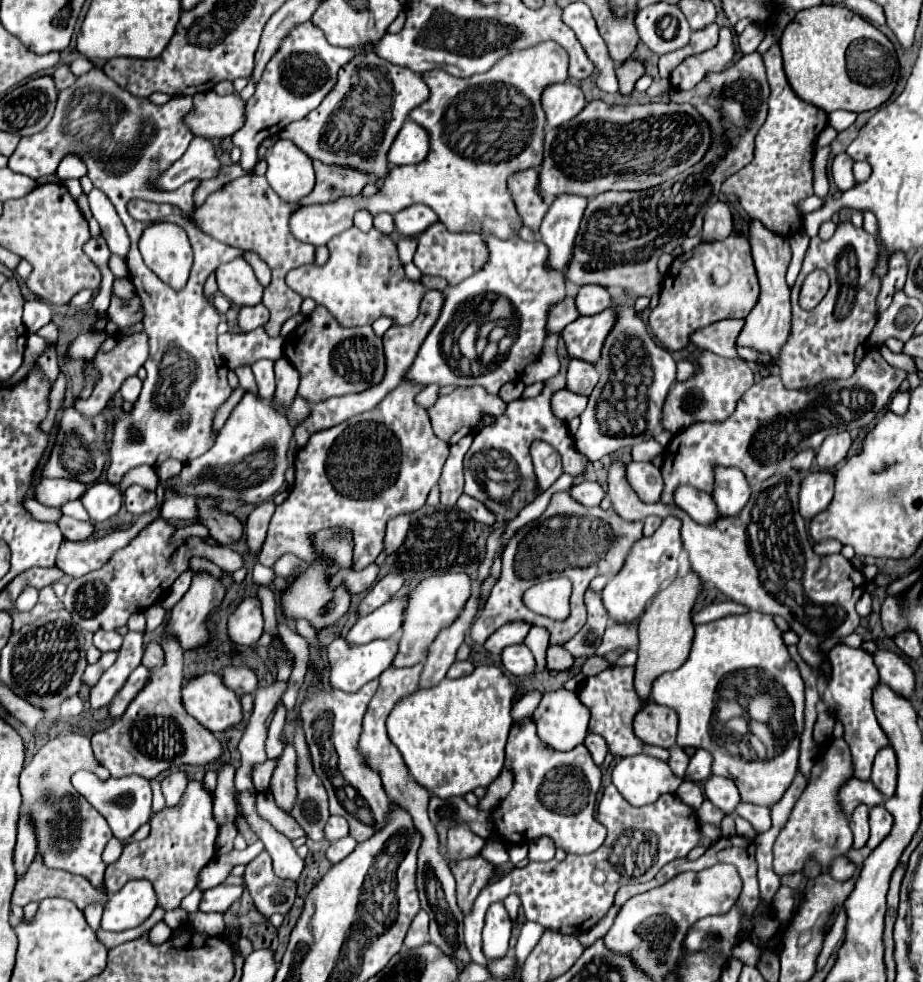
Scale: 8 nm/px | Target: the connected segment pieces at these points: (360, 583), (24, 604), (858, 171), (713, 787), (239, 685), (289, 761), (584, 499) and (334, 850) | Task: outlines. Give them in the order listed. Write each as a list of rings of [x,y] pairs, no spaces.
[[[371,563],[369,567],[365,567],[361,571],[337,573],[333,579],[333,585],[337,581],[337,583],[345,583],[349,587],[349,591],[353,591],[353,593],[365,593],[377,581],[377,573],[379,573],[379,565]]]
[[[25,587],[21,591],[21,595],[17,597],[17,601],[15,601],[15,605],[17,605],[19,611],[31,611],[35,603],[37,603],[37,591],[35,591],[35,587]]]
[[[855,161],[855,163],[853,163],[853,175],[855,175],[855,181],[857,181],[857,183],[865,181],[865,179],[871,175],[869,163],[865,163],[865,161]]]
[[[711,777],[707,783],[705,783],[705,797],[715,805],[719,807],[725,815],[733,813],[735,807],[739,805],[739,791],[735,787],[735,783],[731,779],[725,779],[725,777]]]
[[[235,665],[223,667],[221,677],[223,677],[225,687],[229,687],[239,697],[245,693],[255,693],[257,683],[259,683],[257,675],[249,667],[235,667]]]
[[[287,743],[283,747],[283,753],[279,755],[279,763],[273,771],[273,777],[271,777],[271,783],[269,783],[269,789],[275,797],[275,803],[279,807],[283,807],[285,811],[291,809],[293,801],[295,801],[295,795],[297,795],[297,789],[295,789],[295,749],[291,743]]]
[[[579,481],[569,489],[569,495],[577,499],[581,505],[591,507],[591,505],[599,505],[599,501],[605,497],[605,491],[597,481]]]
[[[343,837],[343,839],[339,839],[339,841],[335,841],[335,843],[331,843],[331,845],[327,847],[325,857],[327,857],[331,863],[337,863],[337,861],[345,859],[345,857],[355,849],[355,845],[357,845],[357,841],[355,841],[353,837]]]

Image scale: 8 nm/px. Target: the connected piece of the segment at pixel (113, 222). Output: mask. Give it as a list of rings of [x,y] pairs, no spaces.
[[[91,189],[87,199],[89,199],[91,213],[101,227],[101,235],[105,237],[105,241],[109,245],[109,251],[119,255],[121,259],[125,259],[129,253],[129,235],[117,215],[115,207],[109,203],[107,195],[99,189]]]

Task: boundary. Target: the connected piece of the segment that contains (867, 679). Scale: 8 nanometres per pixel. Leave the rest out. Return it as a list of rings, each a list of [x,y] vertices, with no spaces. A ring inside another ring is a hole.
[[[847,645],[833,647],[831,653],[829,653],[829,659],[831,659],[831,665],[833,665],[833,675],[831,675],[831,681],[825,687],[823,703],[827,705],[829,713],[835,719],[839,719],[845,727],[845,741],[847,741],[851,755],[853,755],[855,777],[869,779],[871,765],[873,765],[877,751],[883,749],[889,743],[887,735],[883,733],[883,729],[879,727],[879,723],[875,719],[875,711],[873,711],[873,703],[871,703],[873,687],[879,681],[877,667],[873,663],[873,657],[867,651],[853,649],[853,647],[847,647]]]

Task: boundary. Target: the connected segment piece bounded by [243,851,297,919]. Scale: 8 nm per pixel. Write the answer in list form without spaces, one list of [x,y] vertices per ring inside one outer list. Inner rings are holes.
[[[261,851],[253,861],[247,863],[245,869],[245,885],[251,893],[251,899],[255,903],[255,909],[269,919],[273,913],[287,915],[293,901],[297,883],[291,879],[279,879],[273,873],[271,857],[267,851]]]

